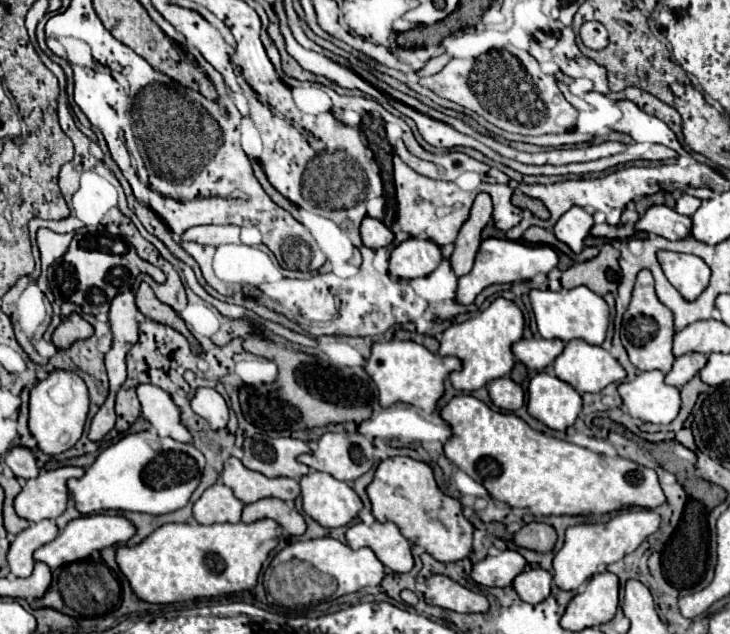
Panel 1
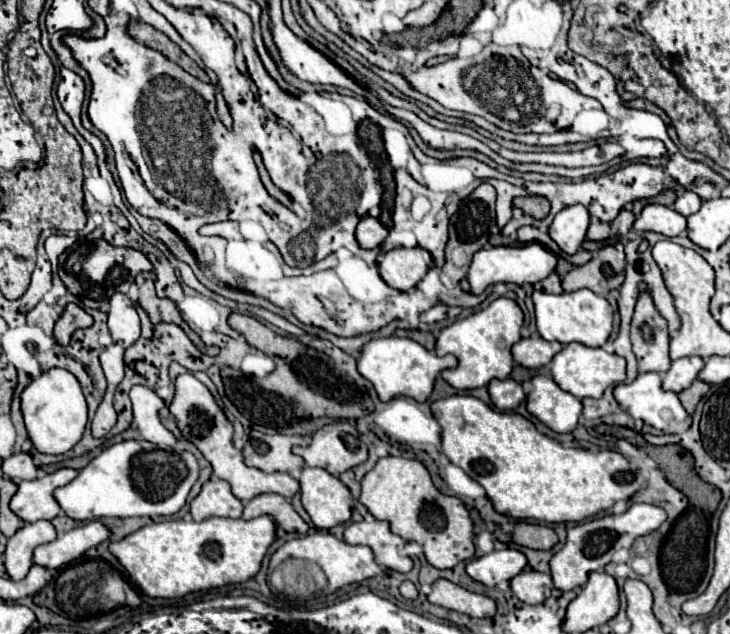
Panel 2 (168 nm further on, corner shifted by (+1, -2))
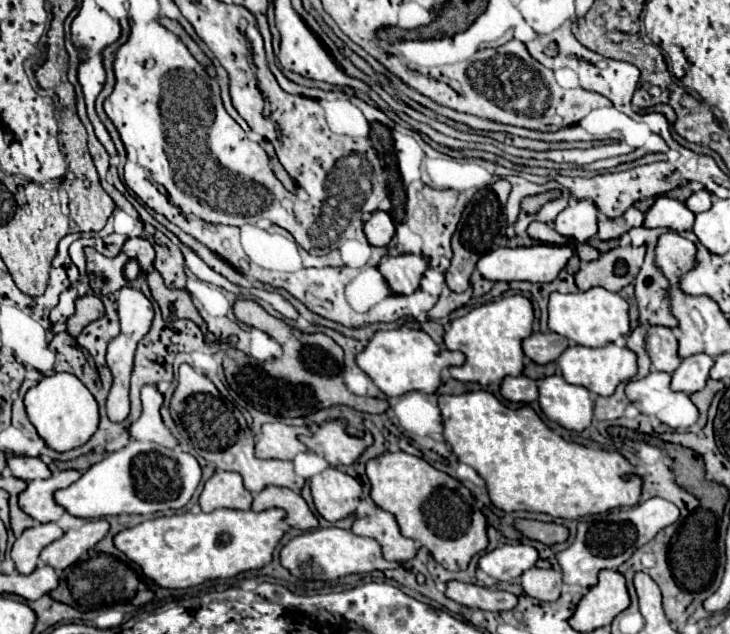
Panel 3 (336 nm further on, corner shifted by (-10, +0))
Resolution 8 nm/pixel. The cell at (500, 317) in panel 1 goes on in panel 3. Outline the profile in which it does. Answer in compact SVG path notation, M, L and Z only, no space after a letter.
M520 294L488 302L470 310L466 316L452 320L450 330L444 334L444 344L448 350L464 352L466 362L460 368L450 368L450 376L460 382L476 382L480 386L500 382L504 376L520 376L524 368L522 340L532 334L532 320L532 304Z

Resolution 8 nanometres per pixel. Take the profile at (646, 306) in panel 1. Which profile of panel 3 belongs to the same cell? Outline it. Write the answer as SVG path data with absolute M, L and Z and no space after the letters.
M650 326L646 334L646 348L656 370L672 374L682 362L678 356L678 340L666 326Z

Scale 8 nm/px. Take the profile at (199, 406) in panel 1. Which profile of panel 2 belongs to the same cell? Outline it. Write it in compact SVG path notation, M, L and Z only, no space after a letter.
M187 372L187 374L179 374L175 378L175 396L173 396L173 402L169 404L169 410L175 416L181 434L203 452L207 462L213 466L213 474L221 480L227 480L231 484L233 494L239 500L247 502L249 498L255 498L257 494L265 494L265 492L275 492L275 494L281 494L283 498L291 500L291 496L299 492L299 482L293 476L289 476L285 472L267 474L259 468L249 468L243 462L241 450L237 450L231 440L233 424L227 420L223 410L215 404L215 398L211 396L211 392L193 374Z

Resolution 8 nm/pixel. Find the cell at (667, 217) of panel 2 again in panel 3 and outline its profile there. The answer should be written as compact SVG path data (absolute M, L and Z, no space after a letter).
M660 196L654 206L648 210L644 226L646 228L670 228L674 232L684 232L684 230L692 230L694 224L694 214L686 208L686 204L668 198L668 196Z

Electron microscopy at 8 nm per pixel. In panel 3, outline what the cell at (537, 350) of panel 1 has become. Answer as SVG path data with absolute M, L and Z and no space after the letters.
M538 332L522 342L524 354L536 364L548 364L558 360L558 356L568 348L568 340L554 332Z

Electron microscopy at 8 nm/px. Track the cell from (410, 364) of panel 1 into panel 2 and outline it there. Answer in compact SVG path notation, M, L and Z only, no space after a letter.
M387 336L387 338L373 338L369 340L357 358L357 370L359 374L369 380L375 390L379 400L387 402L395 396L409 396L417 402L425 402L433 390L435 378L441 370L445 368L455 368L457 358L447 354L447 356L437 356L435 352L425 350L421 344L417 344L411 338L399 338L399 336Z

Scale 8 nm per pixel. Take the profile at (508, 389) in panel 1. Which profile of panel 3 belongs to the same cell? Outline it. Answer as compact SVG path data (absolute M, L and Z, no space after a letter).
M506 376L500 388L500 394L510 400L510 402L518 402L518 404L528 404L534 402L538 398L538 386L534 380L526 378L526 376Z

